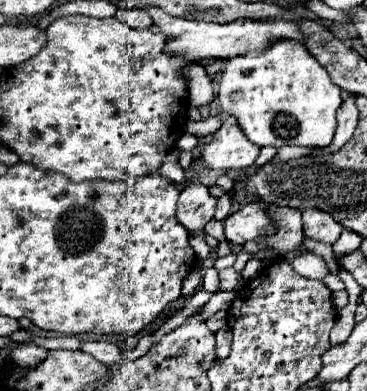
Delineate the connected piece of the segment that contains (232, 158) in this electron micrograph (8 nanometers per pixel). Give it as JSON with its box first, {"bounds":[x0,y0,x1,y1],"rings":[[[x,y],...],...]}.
{"bounds":[203,112,259,170],"rings":[[[219,112],[223,126],[213,134],[211,144],[205,146],[203,162],[209,168],[229,170],[229,168],[245,168],[255,162],[259,156],[259,146],[251,144],[247,136],[241,132],[237,120],[227,112]]]}

